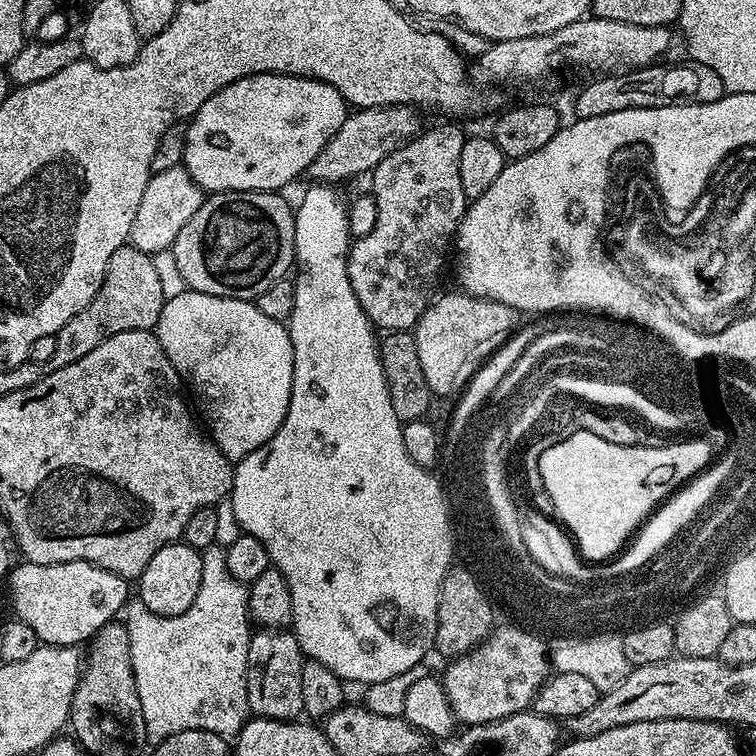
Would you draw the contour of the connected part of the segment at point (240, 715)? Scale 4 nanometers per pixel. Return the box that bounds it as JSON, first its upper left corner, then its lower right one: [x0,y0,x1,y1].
[126,546,253,742]

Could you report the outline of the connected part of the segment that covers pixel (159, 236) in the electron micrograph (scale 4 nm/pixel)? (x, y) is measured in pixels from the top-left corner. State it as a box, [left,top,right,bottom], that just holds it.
[131,166,206,254]

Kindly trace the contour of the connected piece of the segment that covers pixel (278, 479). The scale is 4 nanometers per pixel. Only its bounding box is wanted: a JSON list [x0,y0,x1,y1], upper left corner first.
[230,182,449,684]

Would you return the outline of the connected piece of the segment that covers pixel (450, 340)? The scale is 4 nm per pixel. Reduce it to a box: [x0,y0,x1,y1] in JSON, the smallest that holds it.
[414,290,522,398]

